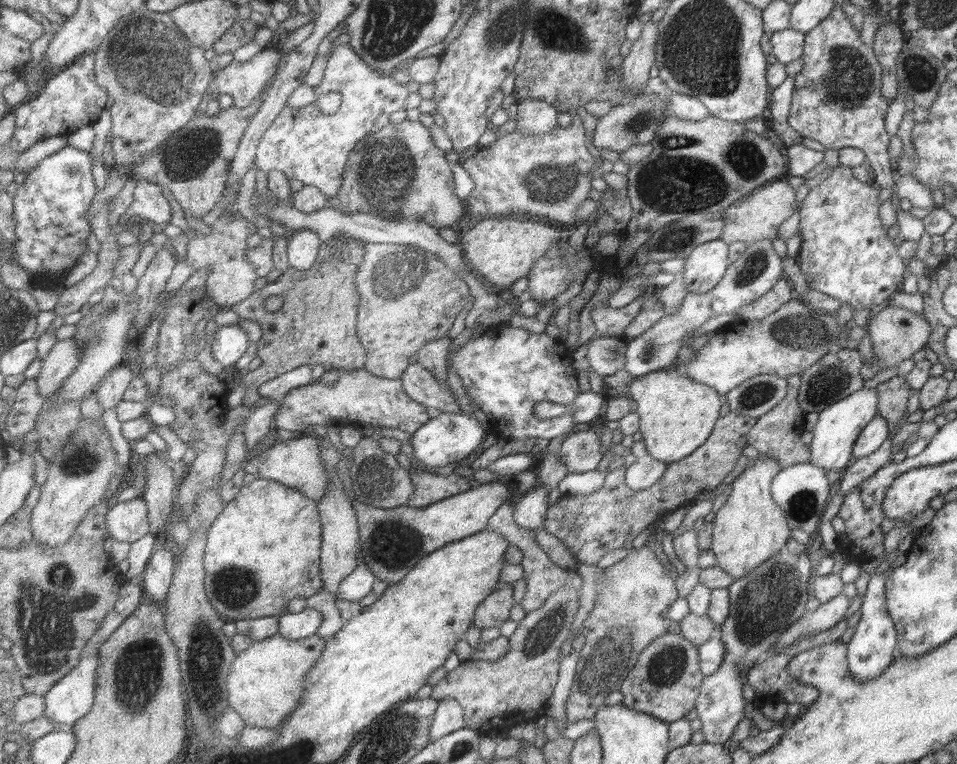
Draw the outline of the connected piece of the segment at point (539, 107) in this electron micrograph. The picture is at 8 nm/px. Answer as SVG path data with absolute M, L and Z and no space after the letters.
M529 97L523 99L517 106L515 130L525 136L547 134L559 126L561 111L547 101Z

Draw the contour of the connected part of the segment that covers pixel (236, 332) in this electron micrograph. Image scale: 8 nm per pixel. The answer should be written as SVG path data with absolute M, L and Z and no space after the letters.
M227 324L213 334L211 353L218 365L233 372L249 346L249 334L237 324Z

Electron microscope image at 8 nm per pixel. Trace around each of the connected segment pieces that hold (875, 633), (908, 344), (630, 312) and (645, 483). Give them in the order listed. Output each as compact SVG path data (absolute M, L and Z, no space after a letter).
M873 573L869 576L860 605L860 620L854 626L855 631L851 640L846 643L846 654L844 655L846 668L856 682L877 679L885 668L893 663L896 655L896 633L892 621L887 616L884 596L883 585L885 585L886 576L887 573Z
M890 305L876 314L873 313L864 328L866 330L865 334L870 337L871 348L878 362L875 363L875 359L872 359L869 364L862 363L860 376L863 381L873 378L877 372L881 372L885 368L896 366L901 360L911 358L917 350L923 348L931 334L931 328L929 328L923 314Z
M654 287L645 290L644 294L637 296L635 300L621 308L605 306L603 302L593 305L590 317L598 334L603 336L623 335L625 326L635 318L637 311L641 308L642 301L652 295Z
M642 440L633 441L628 450L635 460L626 469L625 483L631 490L645 490L659 480L667 464L655 460L646 450Z

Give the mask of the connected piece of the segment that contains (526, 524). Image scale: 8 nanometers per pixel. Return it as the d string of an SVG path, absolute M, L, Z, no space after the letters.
M537 484L516 504L515 522L526 530L537 532L545 527L549 510L549 488Z

